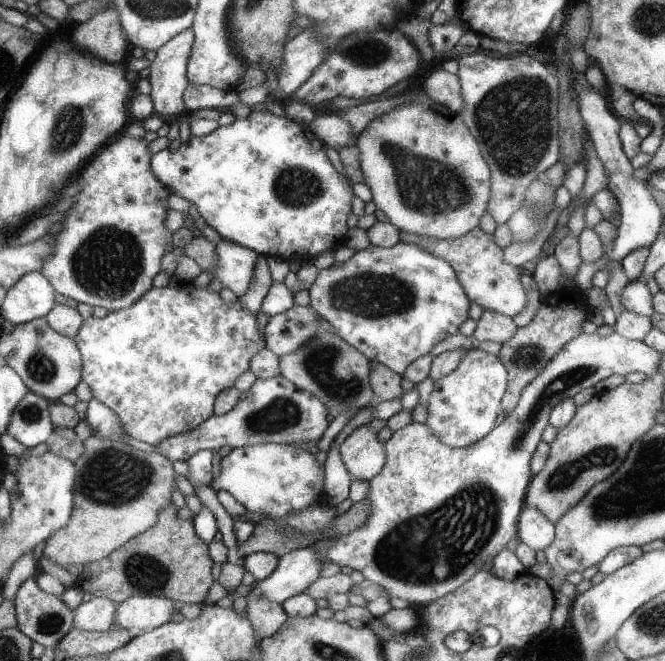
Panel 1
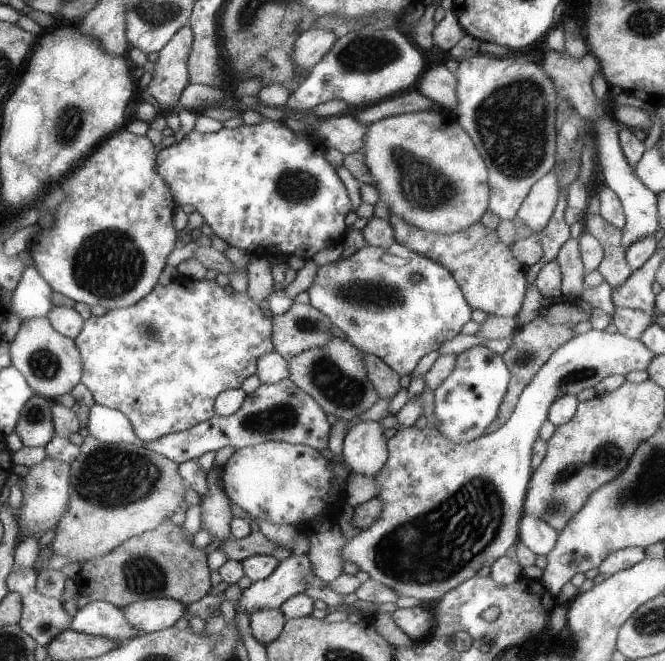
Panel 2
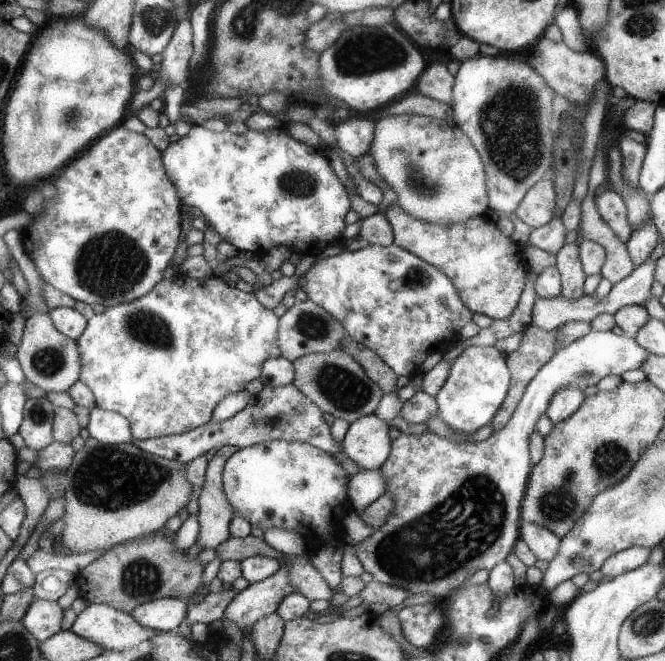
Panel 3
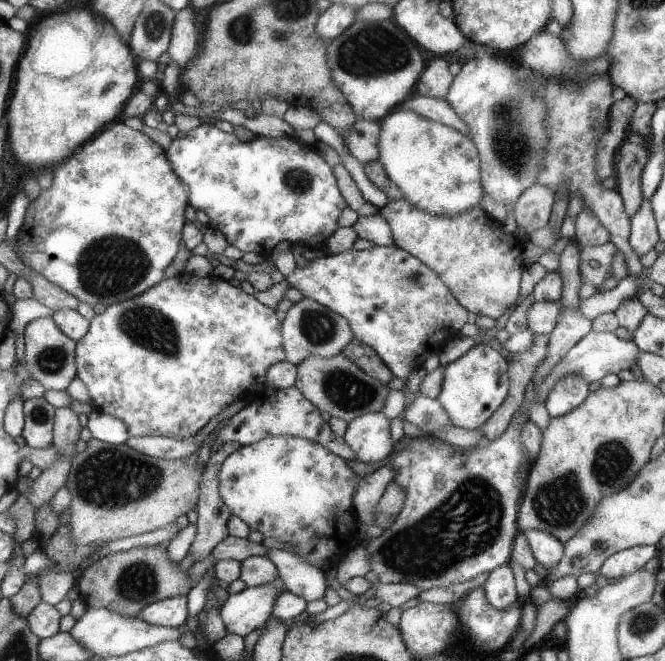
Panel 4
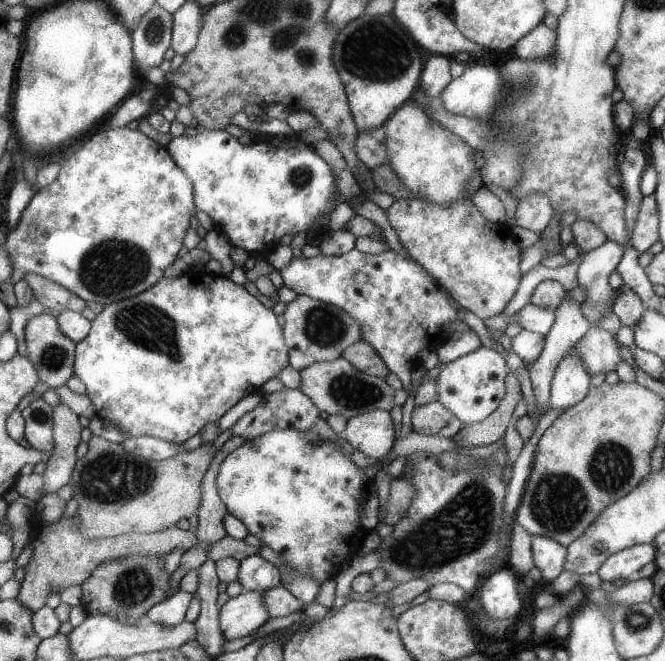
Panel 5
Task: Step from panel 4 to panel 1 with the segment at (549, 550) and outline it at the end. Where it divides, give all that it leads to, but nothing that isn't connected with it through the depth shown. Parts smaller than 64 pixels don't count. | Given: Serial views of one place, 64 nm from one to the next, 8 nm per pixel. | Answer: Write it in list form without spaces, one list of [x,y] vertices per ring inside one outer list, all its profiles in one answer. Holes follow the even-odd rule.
[[[523,506],[518,518],[518,530],[515,536],[529,548],[544,550],[554,537],[554,524],[548,521],[536,508]]]

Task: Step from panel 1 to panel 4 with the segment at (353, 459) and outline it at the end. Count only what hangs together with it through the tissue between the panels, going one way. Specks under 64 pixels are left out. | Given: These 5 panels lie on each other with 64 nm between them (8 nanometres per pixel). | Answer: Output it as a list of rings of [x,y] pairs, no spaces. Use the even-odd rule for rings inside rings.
[[[381,411],[365,413],[347,423],[342,439],[361,462],[377,462],[391,454],[389,419]]]

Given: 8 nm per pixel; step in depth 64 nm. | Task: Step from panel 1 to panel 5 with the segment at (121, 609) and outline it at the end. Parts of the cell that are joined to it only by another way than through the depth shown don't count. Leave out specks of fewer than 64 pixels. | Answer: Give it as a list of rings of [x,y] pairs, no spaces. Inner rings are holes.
[[[177,590],[169,598],[154,604],[143,618],[145,623],[159,623],[162,625],[176,625],[183,621],[187,606],[191,602],[191,594]]]

